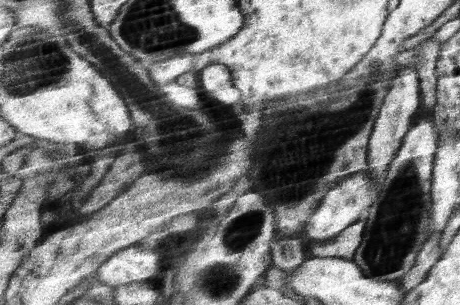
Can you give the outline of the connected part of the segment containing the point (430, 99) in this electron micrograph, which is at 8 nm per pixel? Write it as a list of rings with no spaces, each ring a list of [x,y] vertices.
[[[435,37],[424,42],[420,47],[401,51],[395,62],[401,67],[417,63],[419,65],[419,75],[422,80],[423,106],[427,110],[433,110],[438,103],[438,64],[441,59],[441,47],[443,43]]]

